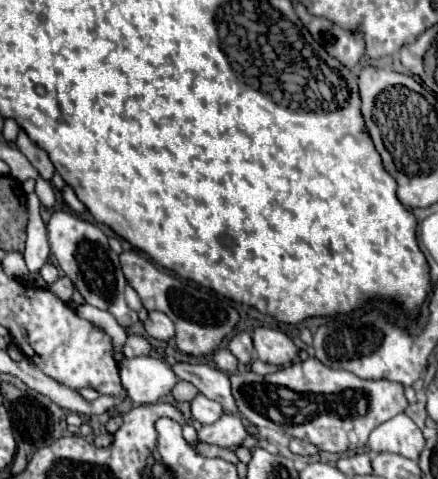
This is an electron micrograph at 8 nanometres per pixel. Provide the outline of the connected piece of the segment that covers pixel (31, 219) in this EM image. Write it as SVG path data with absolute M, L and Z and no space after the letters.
M28 194L28 240L24 250L24 260L30 274L38 272L50 260L50 244L46 234L46 224L40 216L40 200L36 194Z

